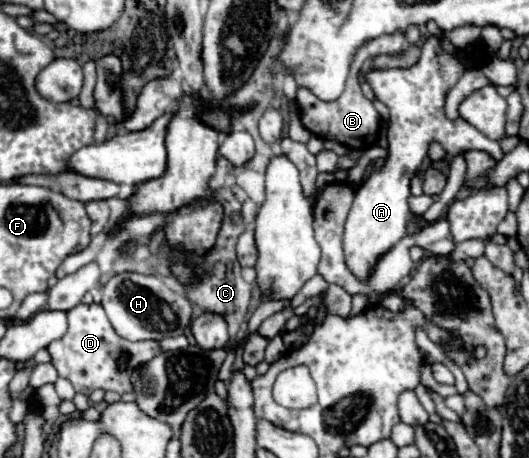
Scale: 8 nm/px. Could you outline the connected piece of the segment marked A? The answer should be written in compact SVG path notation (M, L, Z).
M430 36L422 44L422 54L418 62L410 68L390 68L390 70L370 70L366 72L366 82L372 86L374 96L388 106L388 156L384 168L372 172L366 182L356 190L354 204L344 226L344 256L348 268L358 276L366 278L374 268L376 260L388 252L404 234L410 218L410 182L420 172L428 148L432 142L442 144L448 156L466 150L484 150L500 160L504 154L496 140L488 140L478 128L468 124L464 118L450 120L444 114L444 104L448 92L462 78L462 74L476 66L476 60L466 54L450 54L442 44Z

